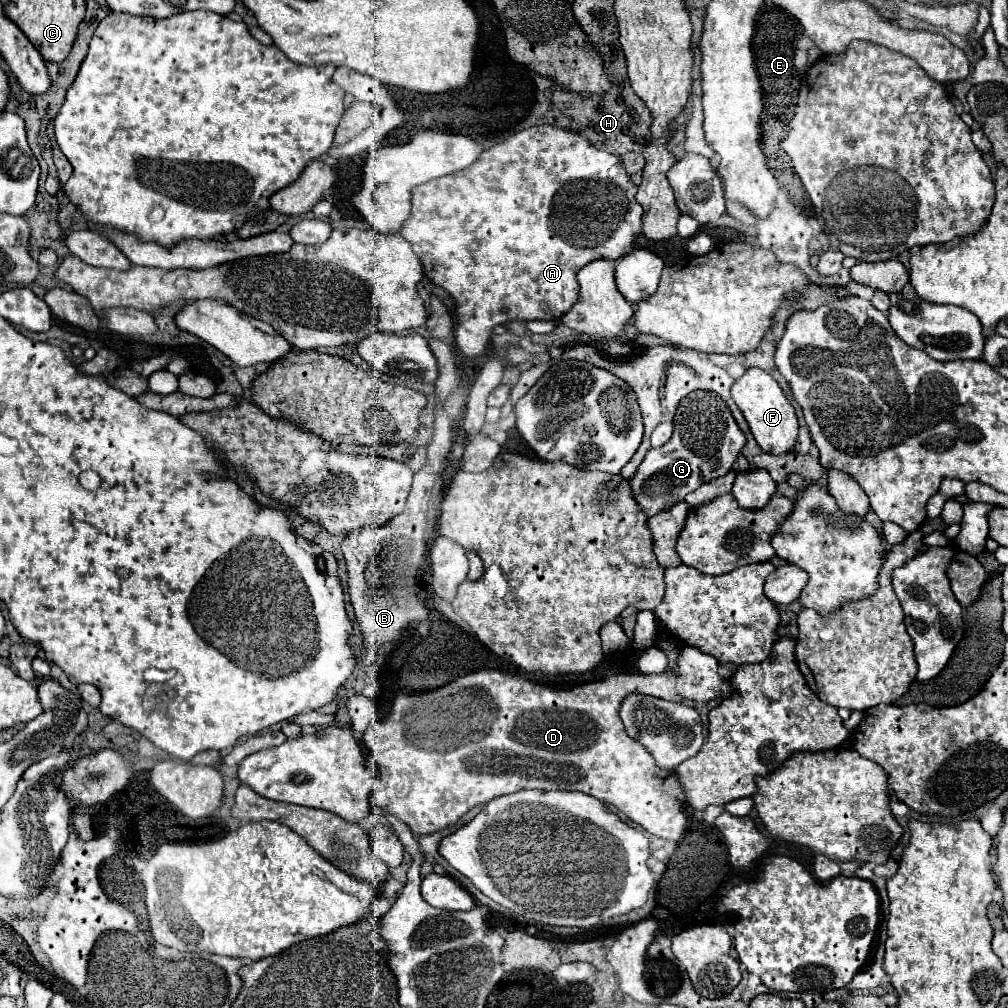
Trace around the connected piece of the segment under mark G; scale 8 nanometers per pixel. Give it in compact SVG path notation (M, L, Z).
M691 392L677 406L675 420L677 420L677 426L675 426L673 438L661 448L651 448L647 452L647 456L643 458L641 466L637 468L635 476L629 480L631 482L631 490L633 490L633 498L637 498L637 504L641 506L645 516L649 516L649 518L659 514L659 512L663 512L663 510L667 510L667 508L671 508L671 506L675 506L677 502L685 500L685 496L689 492L697 490L703 482L709 482L711 478L727 474L731 470L733 462L737 460L741 448L745 446L745 436L739 430L735 418L731 416L731 410L713 392Z

